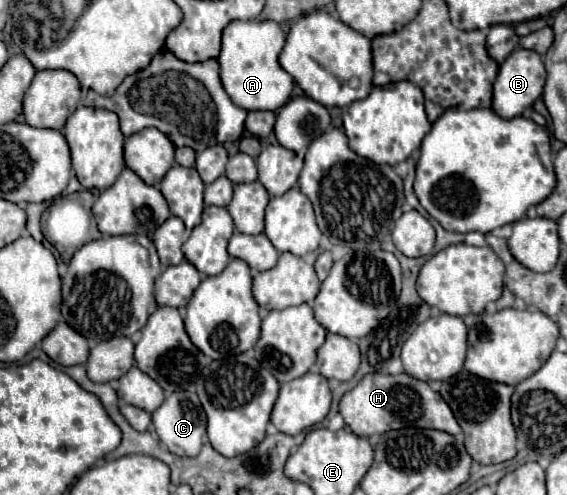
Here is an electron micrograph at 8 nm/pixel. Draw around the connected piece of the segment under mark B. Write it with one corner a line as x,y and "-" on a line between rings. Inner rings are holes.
514,49
514,53
510,53
510,57
506,57
506,61
500,65
500,71
494,83
492,109
500,117
518,117
526,109
530,109
534,101
542,95
544,83
546,83
546,69
544,69
542,57
530,49

